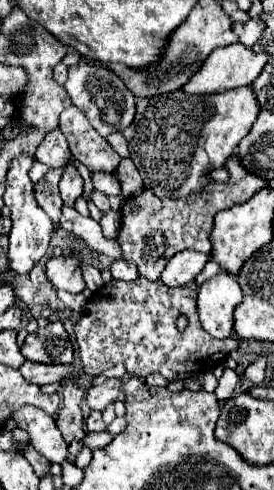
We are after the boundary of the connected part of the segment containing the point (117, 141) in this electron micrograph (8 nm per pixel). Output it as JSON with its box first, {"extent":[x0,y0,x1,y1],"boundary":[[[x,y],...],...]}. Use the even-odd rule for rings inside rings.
{"extent":[106,132,130,158],"boundary":[[[114,132],[114,134],[110,134],[108,138],[106,138],[110,144],[112,144],[112,148],[122,156],[122,158],[128,158],[130,156],[130,152],[128,152],[128,146],[126,146],[126,140],[124,140],[124,136],[120,134],[120,132]]]}

